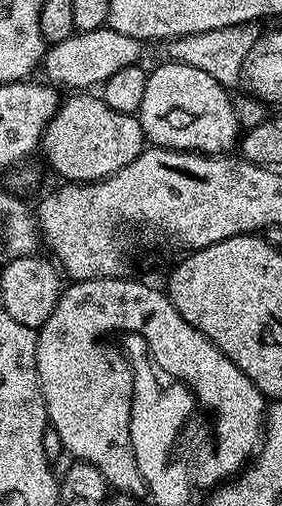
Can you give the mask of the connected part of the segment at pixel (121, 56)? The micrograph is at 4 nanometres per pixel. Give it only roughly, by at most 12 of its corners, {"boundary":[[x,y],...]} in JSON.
{"boundary":[[112,27],[50,44],[56,88],[95,89],[140,62],[144,44]]}

